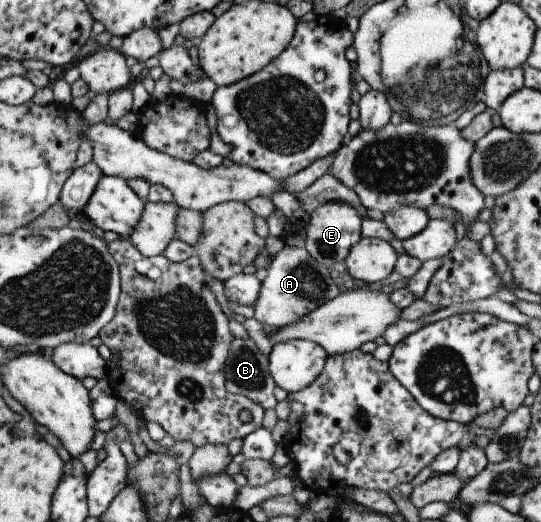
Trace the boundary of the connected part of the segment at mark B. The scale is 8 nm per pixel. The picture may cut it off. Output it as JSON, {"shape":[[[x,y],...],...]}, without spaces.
{"shape":[[[233,338],[229,344],[229,354],[225,360],[224,388],[230,394],[246,397],[263,410],[273,409],[276,405],[273,396],[275,384],[268,372],[268,360],[263,356],[251,338]]]}

